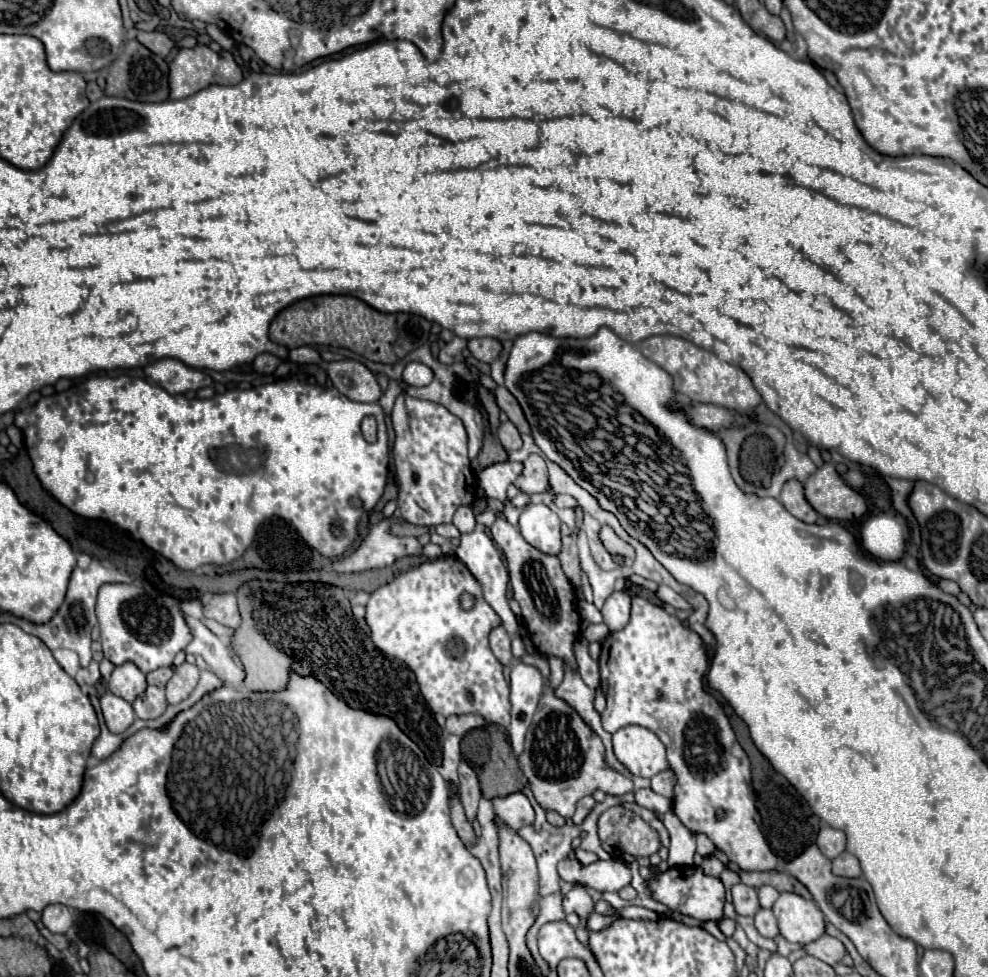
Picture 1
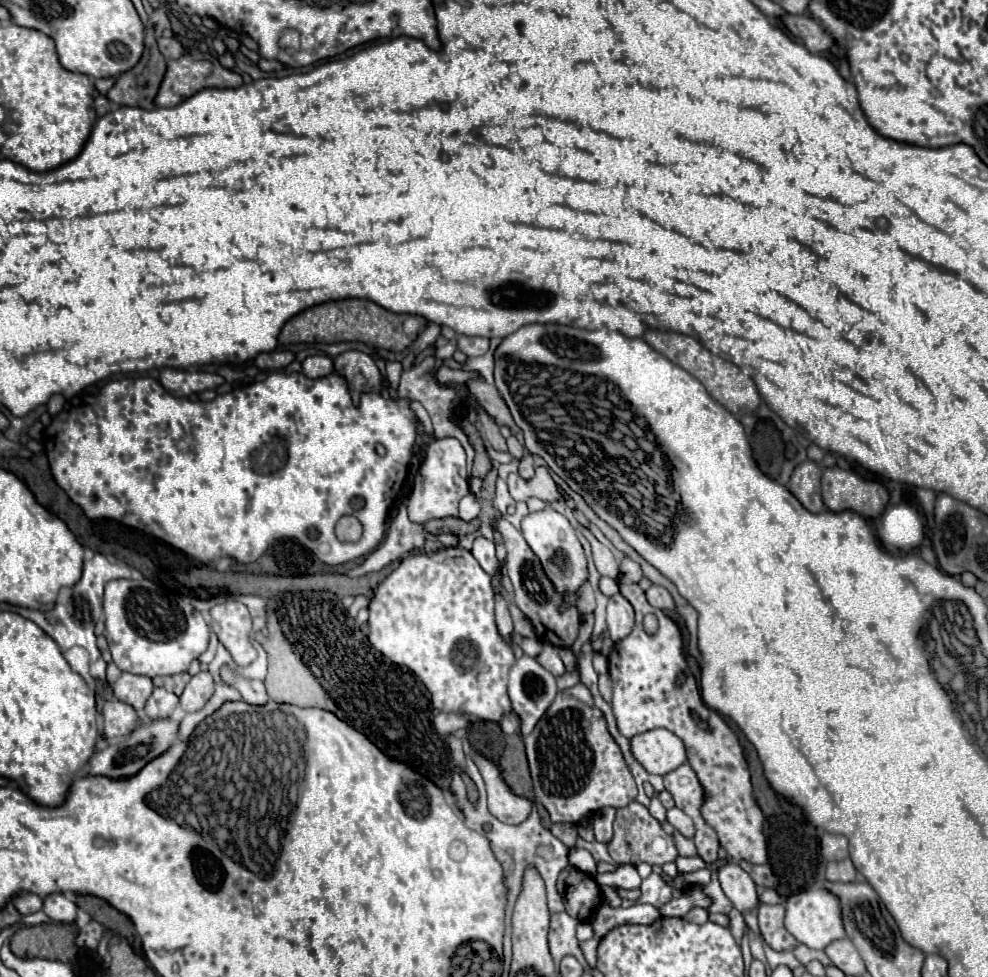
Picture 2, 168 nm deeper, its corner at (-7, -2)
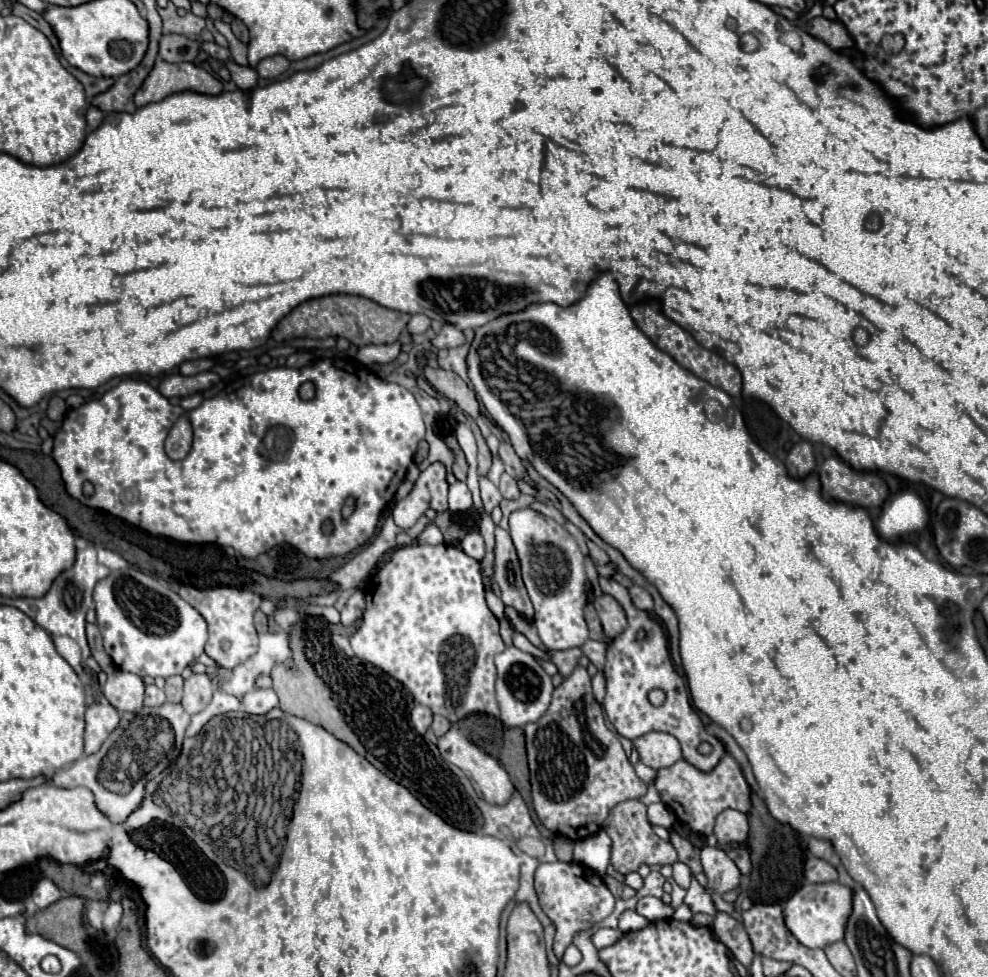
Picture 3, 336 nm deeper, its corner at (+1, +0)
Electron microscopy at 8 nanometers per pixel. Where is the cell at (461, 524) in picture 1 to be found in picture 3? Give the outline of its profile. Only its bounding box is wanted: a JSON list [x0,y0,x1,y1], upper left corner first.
[448,483,472,513]

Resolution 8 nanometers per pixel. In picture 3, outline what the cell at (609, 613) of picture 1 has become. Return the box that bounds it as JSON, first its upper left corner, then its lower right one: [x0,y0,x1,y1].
[594,595,626,637]

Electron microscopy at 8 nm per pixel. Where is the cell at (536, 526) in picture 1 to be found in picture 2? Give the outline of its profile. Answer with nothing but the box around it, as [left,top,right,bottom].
[522,507,588,611]

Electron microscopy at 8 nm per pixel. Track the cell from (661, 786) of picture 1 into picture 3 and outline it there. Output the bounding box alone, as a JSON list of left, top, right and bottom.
[654,755,750,835]

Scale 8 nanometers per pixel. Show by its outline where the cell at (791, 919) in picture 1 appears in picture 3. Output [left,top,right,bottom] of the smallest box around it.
[784,883,852,949]

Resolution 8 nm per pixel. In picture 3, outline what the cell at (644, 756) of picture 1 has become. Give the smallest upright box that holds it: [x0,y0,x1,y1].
[634,731,682,769]

